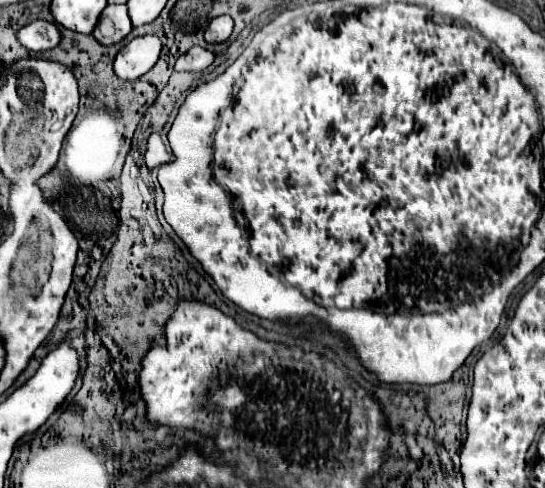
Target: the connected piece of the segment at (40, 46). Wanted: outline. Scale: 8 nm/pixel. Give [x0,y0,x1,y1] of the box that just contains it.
[17,20,61,52]

